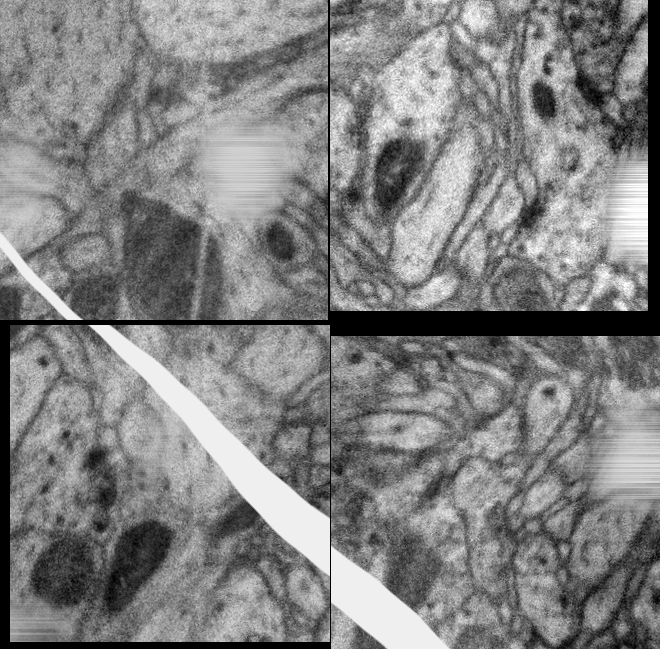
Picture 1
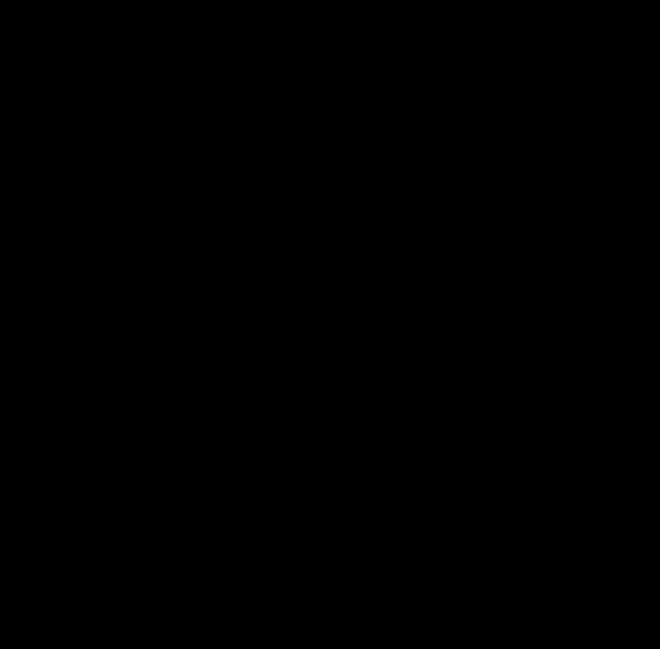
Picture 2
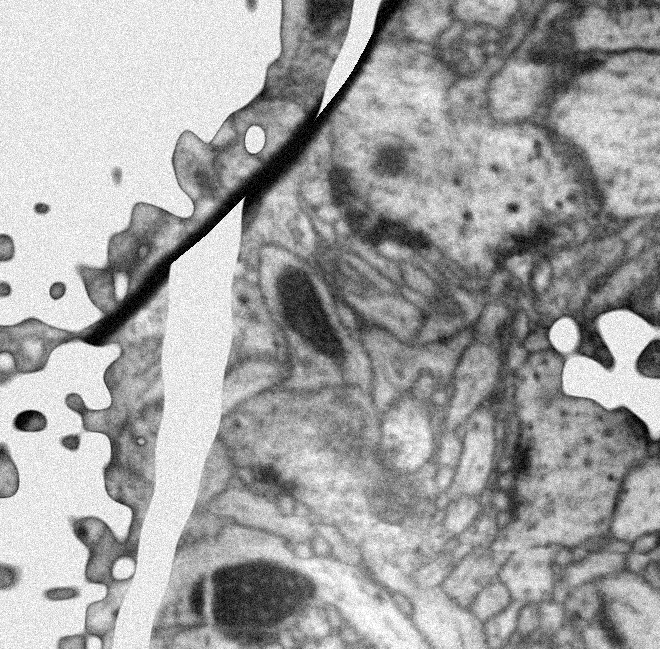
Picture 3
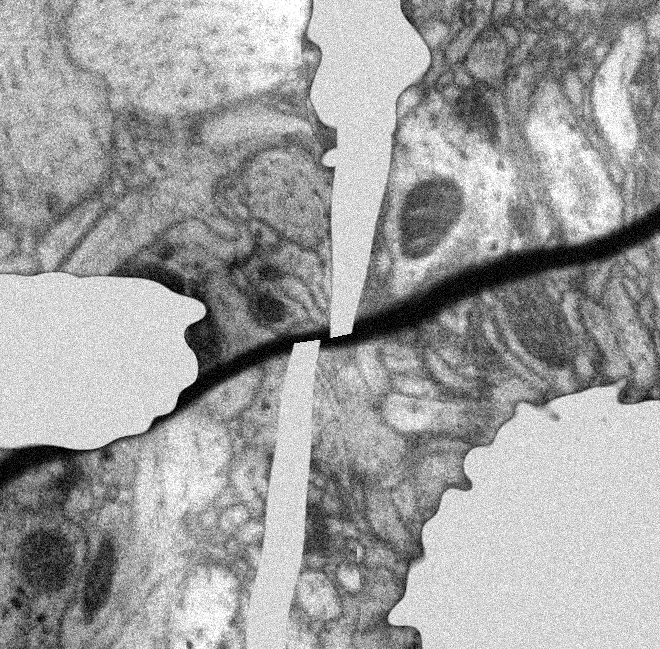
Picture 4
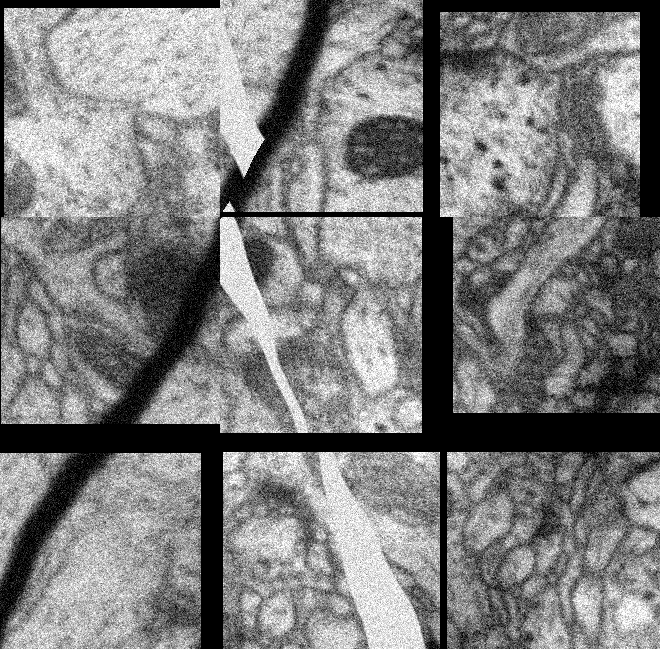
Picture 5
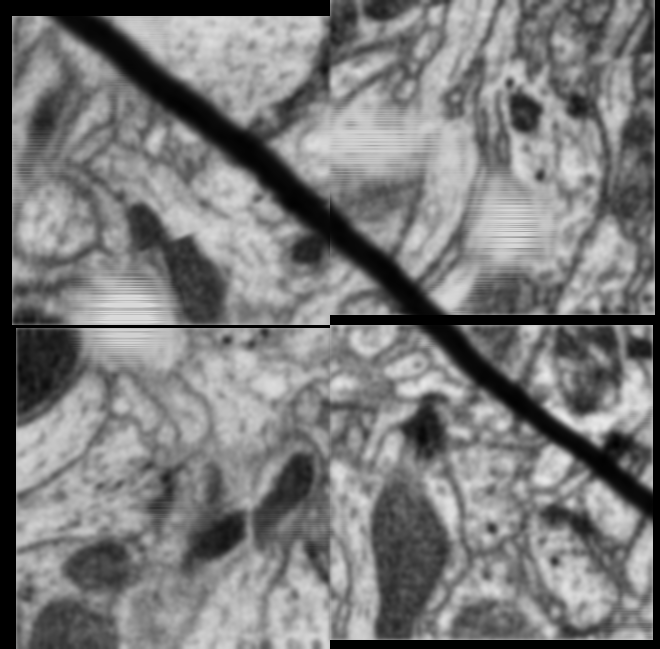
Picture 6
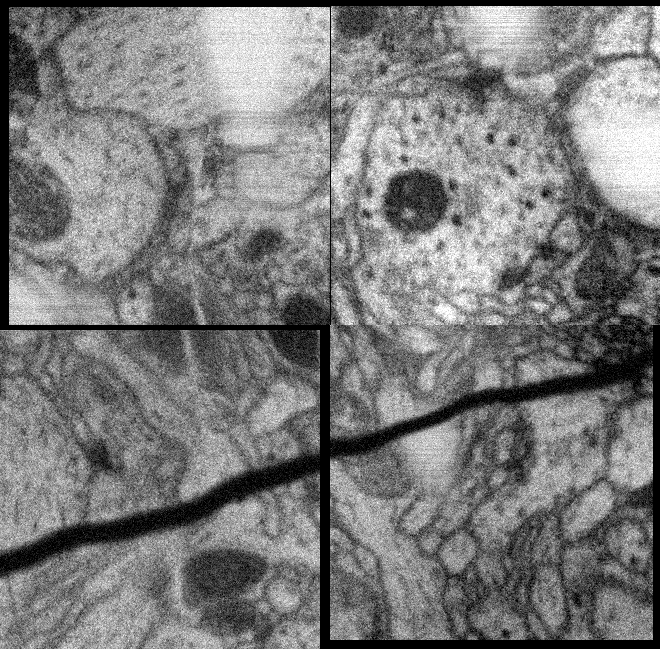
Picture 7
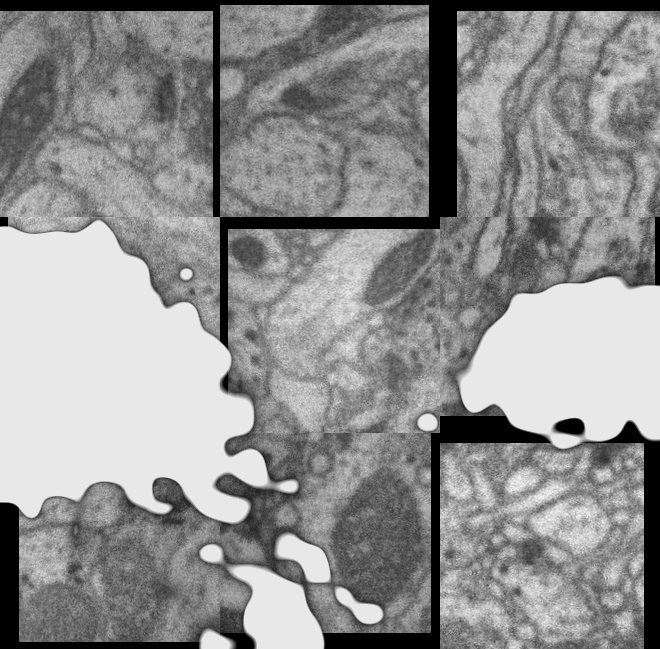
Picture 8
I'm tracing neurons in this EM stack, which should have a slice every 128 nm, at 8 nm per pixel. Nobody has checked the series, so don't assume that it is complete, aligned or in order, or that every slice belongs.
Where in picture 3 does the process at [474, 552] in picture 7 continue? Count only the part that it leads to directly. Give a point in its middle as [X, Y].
[496, 597]

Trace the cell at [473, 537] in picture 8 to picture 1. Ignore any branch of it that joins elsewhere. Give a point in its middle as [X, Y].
[485, 491]

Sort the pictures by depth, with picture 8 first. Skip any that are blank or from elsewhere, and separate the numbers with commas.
8, 6, 1, 4, 5, 7, 3

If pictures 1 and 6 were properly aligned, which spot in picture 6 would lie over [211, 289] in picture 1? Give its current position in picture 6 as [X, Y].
[244, 310]

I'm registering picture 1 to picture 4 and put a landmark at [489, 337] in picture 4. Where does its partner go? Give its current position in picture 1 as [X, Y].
[518, 366]

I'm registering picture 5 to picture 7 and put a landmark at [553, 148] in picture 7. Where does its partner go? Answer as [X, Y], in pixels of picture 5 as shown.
[547, 130]

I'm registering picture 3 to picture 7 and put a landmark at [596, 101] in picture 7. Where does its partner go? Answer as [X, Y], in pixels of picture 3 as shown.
[616, 94]

